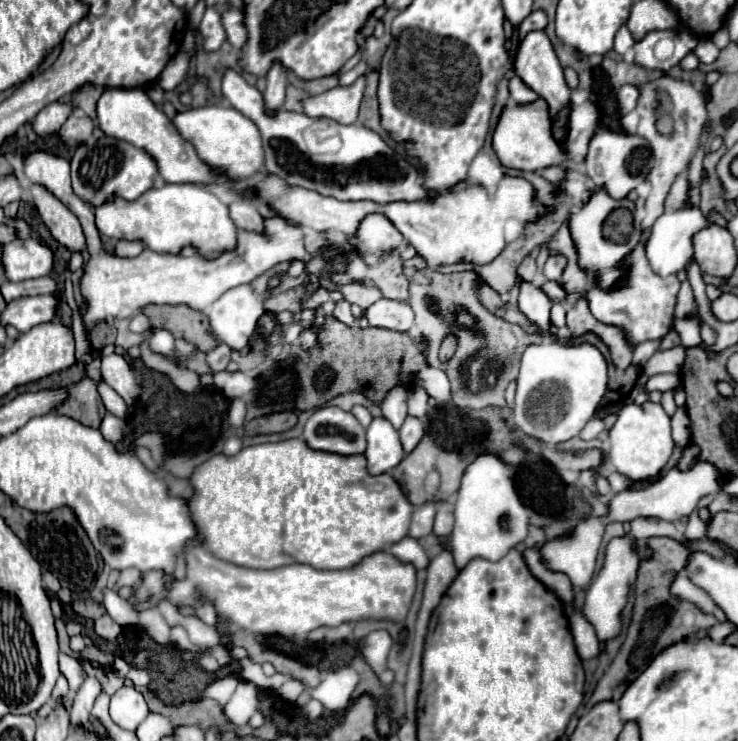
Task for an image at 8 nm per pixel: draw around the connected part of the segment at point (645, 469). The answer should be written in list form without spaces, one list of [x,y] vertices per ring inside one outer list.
[[[646,400],[644,404],[626,404],[620,410],[616,424],[610,428],[610,452],[608,462],[616,472],[632,478],[644,480],[648,476],[656,476],[666,462],[670,460],[674,450],[674,440],[670,436],[670,416],[664,412],[660,404]]]

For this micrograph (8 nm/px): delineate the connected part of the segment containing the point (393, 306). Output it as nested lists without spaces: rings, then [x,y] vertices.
[[[378,300],[364,310],[364,318],[370,326],[388,328],[396,332],[408,332],[414,324],[414,312],[406,302],[396,300]]]

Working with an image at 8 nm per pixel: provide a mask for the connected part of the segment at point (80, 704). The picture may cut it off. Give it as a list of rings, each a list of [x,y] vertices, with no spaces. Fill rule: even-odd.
[[[88,676],[84,678],[81,687],[74,692],[74,701],[70,712],[70,720],[72,724],[84,724],[90,716],[90,710],[94,706],[94,700],[102,692],[102,686],[96,678]]]

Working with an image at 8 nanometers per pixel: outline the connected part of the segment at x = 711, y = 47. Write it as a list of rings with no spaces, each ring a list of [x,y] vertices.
[[[711,39],[700,40],[694,53],[702,64],[710,64],[719,56],[719,49],[713,44]]]

